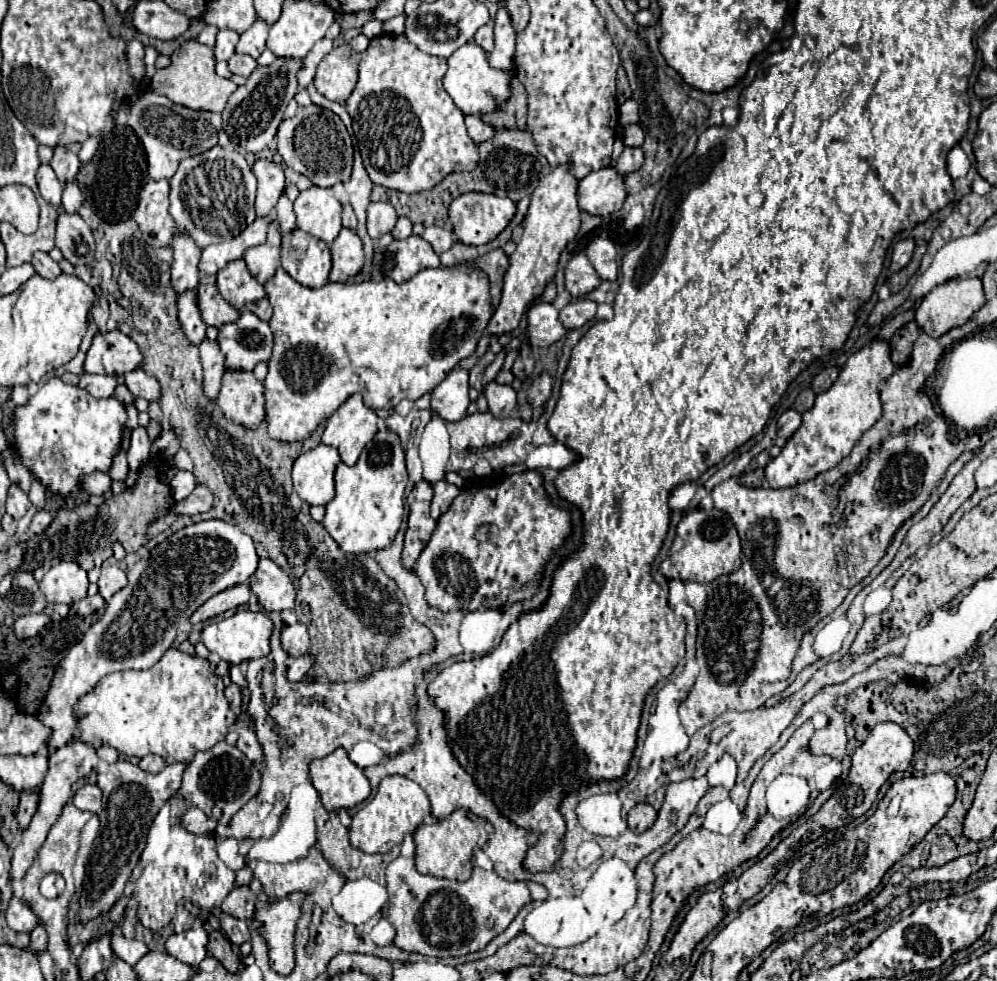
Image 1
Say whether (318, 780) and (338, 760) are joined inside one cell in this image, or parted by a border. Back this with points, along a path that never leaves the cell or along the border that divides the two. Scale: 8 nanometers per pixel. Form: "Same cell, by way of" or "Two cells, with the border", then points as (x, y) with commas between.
Same cell, by way of (318, 779)

